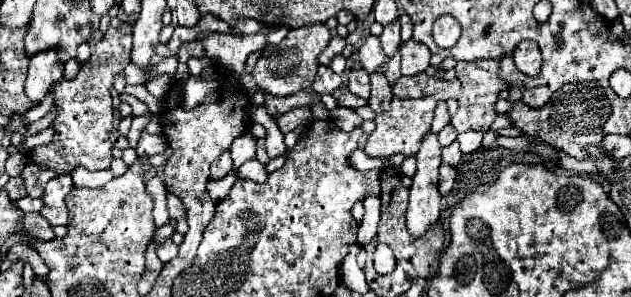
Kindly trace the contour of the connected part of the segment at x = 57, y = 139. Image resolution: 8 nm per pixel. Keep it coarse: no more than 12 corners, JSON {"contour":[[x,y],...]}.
{"contour":[[116,16],[74,80],[54,84],[54,140],[22,178],[108,170],[110,92],[130,64],[132,26]]}

